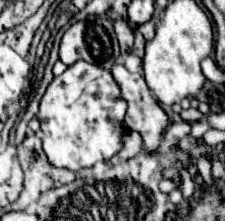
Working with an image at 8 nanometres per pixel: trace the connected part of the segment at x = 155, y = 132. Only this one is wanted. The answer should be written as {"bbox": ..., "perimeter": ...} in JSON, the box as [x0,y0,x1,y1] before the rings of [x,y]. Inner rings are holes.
{"bbox":[113,66,169,138],"perimeter":[[[115,66],[113,78],[121,86],[121,94],[127,100],[127,116],[125,124],[129,130],[137,130],[143,138],[161,138],[165,128],[169,126],[169,116],[153,98],[145,78],[141,72],[133,74],[125,66]]]}

